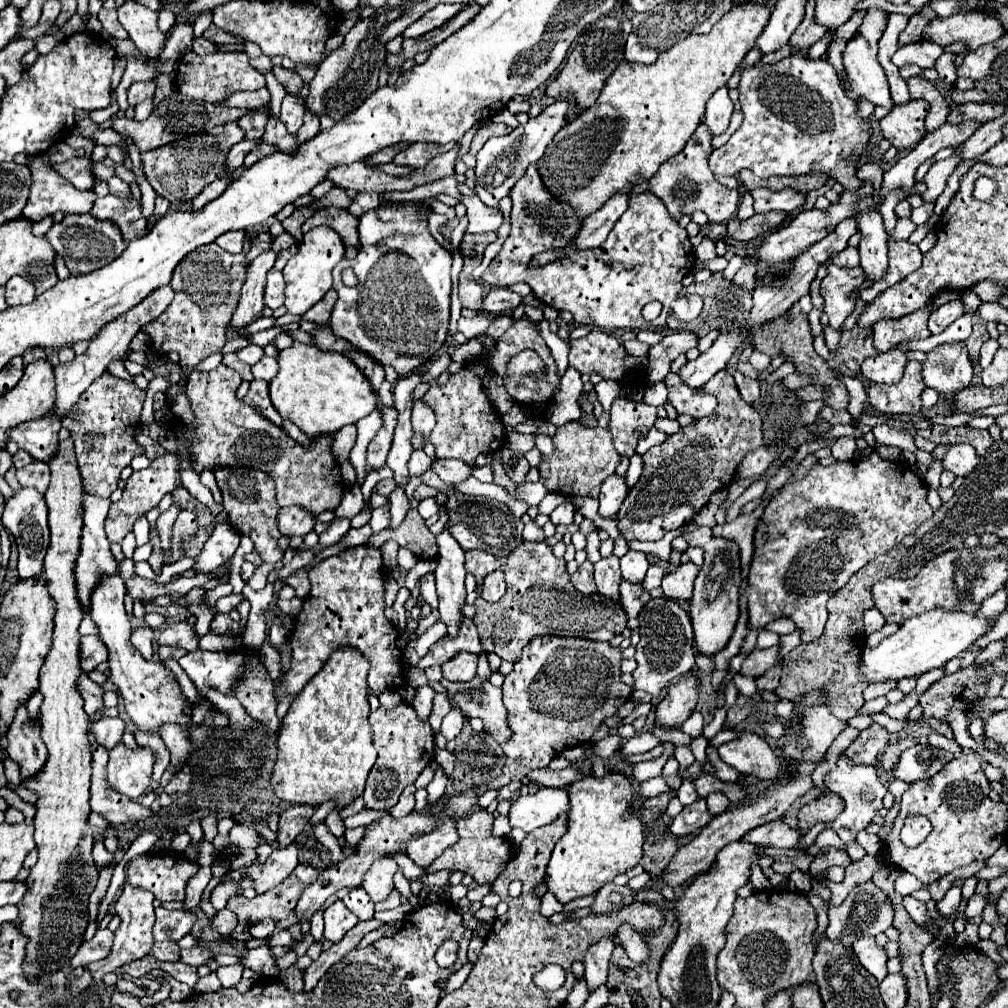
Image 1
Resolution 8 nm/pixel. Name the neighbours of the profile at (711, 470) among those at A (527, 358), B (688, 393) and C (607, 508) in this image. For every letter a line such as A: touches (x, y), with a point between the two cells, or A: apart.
A: apart
B: touches (713, 396)
C: touches (622, 503)

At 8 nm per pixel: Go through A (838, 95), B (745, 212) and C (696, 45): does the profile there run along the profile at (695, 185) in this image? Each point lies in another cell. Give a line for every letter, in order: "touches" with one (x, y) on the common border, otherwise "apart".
A: touches (709, 166)
B: touches (738, 205)
C: touches (676, 153)

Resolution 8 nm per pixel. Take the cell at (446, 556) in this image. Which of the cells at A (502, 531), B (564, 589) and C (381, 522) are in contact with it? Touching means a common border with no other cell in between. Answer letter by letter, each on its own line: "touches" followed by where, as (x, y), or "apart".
A: touches (454, 539)
B: touches (464, 562)
C: apart

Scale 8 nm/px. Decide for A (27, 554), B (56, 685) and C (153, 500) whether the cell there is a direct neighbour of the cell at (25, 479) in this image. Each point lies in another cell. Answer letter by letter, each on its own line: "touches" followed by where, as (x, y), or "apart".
A: touches (33, 488)
B: touches (49, 478)
C: apart

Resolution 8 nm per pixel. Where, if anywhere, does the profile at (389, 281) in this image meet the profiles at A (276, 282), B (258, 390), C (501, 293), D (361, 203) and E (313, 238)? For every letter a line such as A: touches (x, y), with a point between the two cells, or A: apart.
A: apart
B: apart
C: apart
D: touches (370, 210)
E: touches (333, 270)

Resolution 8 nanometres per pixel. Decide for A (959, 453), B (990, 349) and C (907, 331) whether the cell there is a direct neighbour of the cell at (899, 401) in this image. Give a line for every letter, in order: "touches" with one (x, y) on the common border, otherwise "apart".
A: apart
B: apart
C: apart

